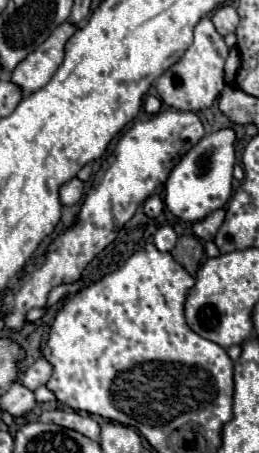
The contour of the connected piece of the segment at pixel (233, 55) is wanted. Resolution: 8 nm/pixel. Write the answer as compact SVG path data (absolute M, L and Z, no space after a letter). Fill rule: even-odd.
M233 46L233 48L229 50L227 62L225 62L225 82L231 82L231 78L235 78L235 74L237 74L237 70L239 70L239 66L241 66L241 58L239 58L237 48Z

